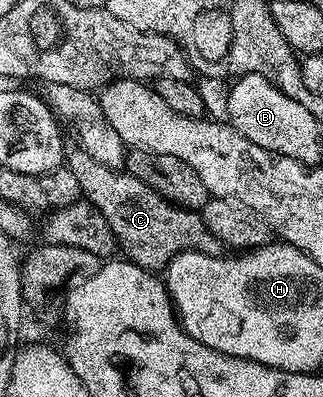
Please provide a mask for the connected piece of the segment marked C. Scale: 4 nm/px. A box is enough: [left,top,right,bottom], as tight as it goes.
[63,143,224,270]

